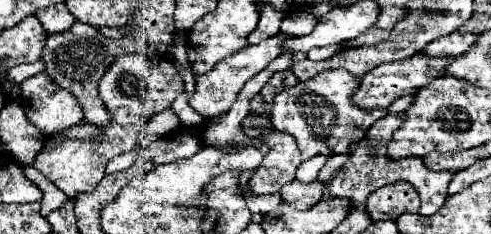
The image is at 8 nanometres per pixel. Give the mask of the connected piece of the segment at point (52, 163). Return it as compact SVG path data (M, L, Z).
M130 53L130 55L120 55L114 59L110 69L100 79L98 89L100 89L100 97L106 109L112 115L110 127L102 129L102 135L104 135L102 141L100 143L66 141L66 143L60 143L54 151L46 151L44 147L38 153L38 159L34 161L34 167L42 171L68 197L78 197L86 191L94 191L94 187L104 177L106 163L112 157L126 153L136 145L138 135L148 123L148 119L168 109L172 101L184 91L184 81L168 59Z

